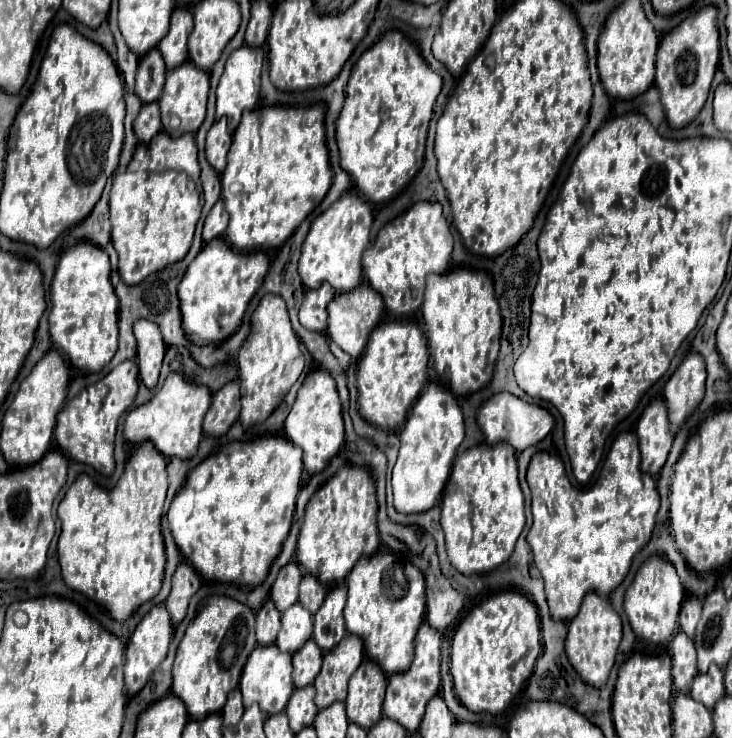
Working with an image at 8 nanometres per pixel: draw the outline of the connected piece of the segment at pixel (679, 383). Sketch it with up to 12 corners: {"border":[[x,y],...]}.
{"border":[[692,351],[664,385],[680,427],[702,401],[706,363]]}

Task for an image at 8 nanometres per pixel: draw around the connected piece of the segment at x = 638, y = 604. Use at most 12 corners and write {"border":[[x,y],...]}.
{"border":[[650,555],[624,595],[634,633],[664,643],[678,629],[684,587]]}

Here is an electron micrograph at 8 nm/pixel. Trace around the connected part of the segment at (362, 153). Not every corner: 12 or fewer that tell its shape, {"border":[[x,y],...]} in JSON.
{"border":[[386,31],[338,117],[342,169],[372,203],[422,167],[442,87]]}

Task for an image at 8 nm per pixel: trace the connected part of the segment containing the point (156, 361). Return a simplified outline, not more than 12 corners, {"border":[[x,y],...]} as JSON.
{"border":[[134,323],[136,363],[146,387],[158,383],[166,353],[160,327]]}

